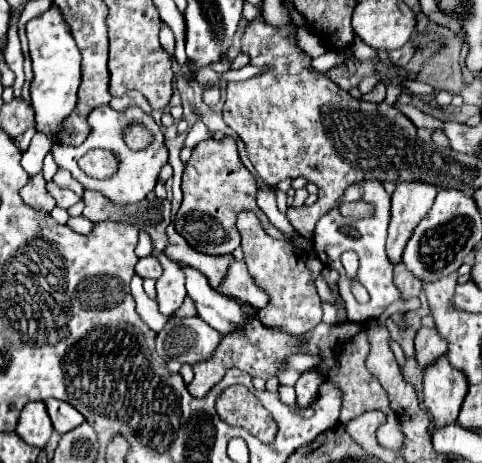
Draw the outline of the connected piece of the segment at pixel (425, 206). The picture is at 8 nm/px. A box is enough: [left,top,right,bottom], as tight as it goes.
[388,183,438,263]

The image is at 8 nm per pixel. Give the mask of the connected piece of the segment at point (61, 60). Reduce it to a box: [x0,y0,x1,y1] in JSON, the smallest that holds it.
[26,5,80,139]

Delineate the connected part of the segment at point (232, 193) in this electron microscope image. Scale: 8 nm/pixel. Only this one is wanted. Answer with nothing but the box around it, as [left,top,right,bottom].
[174,137,310,255]

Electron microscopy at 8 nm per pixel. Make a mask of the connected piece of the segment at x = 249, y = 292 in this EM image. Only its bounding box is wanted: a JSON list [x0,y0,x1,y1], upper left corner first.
[220,261,268,309]

